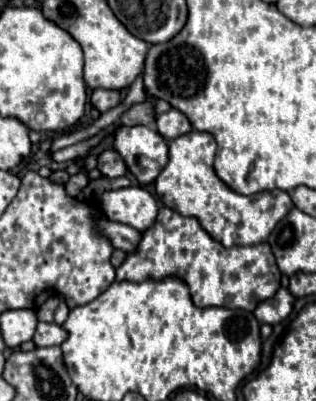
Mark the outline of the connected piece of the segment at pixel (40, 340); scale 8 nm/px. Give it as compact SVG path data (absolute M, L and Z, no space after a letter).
M39 322L33 342L35 342L35 346L55 346L55 344L61 344L65 338L67 338L67 334L59 324Z

